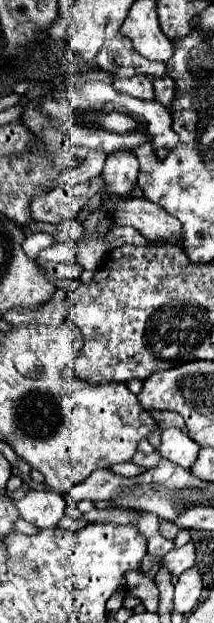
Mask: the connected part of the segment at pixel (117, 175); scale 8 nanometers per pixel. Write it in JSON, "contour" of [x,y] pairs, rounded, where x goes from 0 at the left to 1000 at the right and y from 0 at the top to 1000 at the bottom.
{"contour":[[[533,241],[495,250],[486,263],[486,292],[505,299],[505,311],[607,315],[607,305],[636,295],[645,283],[645,254],[617,241]]]}

